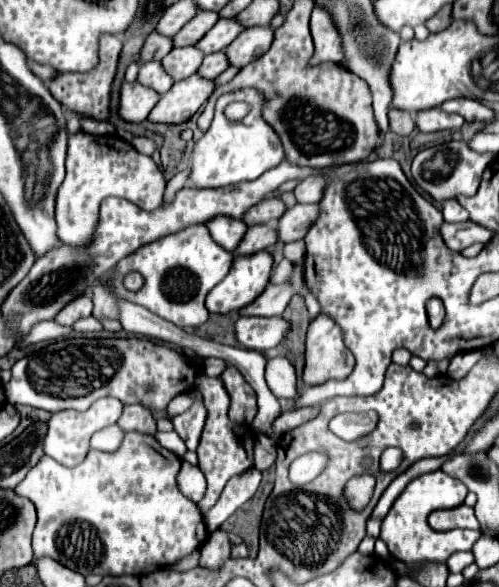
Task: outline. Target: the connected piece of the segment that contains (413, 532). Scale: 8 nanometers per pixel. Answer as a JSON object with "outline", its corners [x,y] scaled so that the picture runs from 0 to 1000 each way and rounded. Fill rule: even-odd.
{"outline":[[[868,801],[856,807],[844,807],[828,814],[812,835],[800,842],[800,848],[788,855],[780,876],[772,879],[764,893],[764,920],[776,927],[780,940],[816,961],[820,968],[832,968],[848,957],[896,957],[896,951],[924,937],[944,937],[948,927],[960,920],[960,903],[900,903],[900,906],[876,906],[856,893],[856,879],[876,865],[908,865],[920,862],[936,845],[936,828],[892,807],[888,801]]]}

